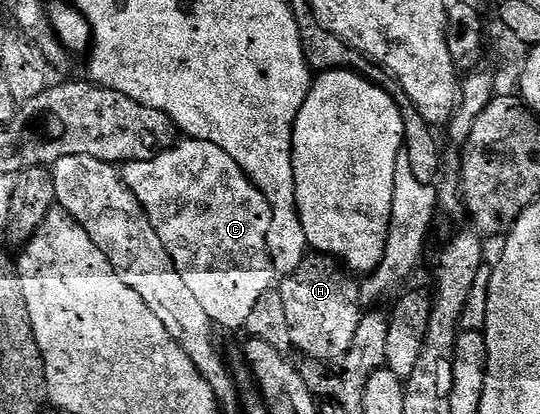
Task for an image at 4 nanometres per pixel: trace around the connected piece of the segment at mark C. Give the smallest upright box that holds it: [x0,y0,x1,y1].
[121,138,276,331]

